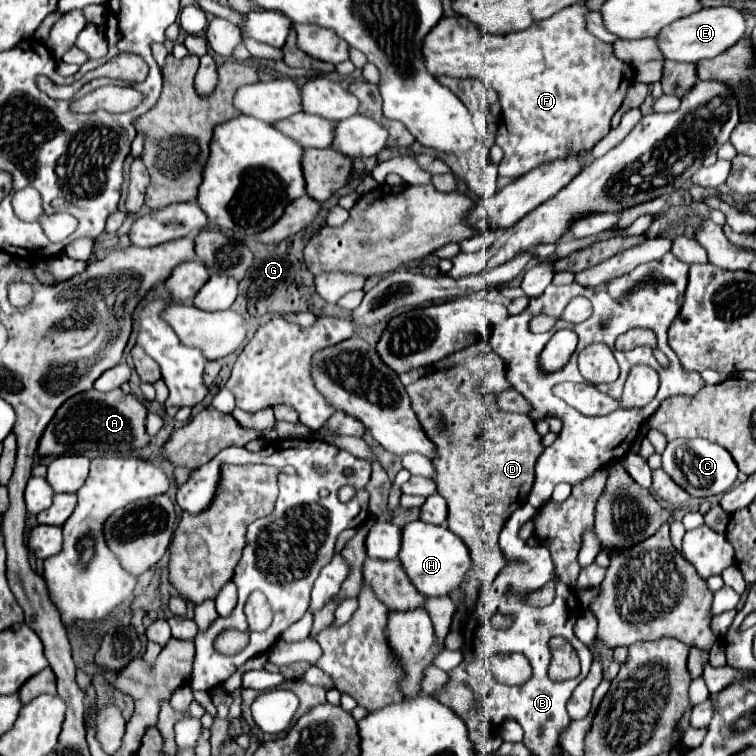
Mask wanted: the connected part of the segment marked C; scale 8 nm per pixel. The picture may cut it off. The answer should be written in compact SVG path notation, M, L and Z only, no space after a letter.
M675 439L669 441L667 449L663 451L663 469L665 473L691 497L709 497L725 493L737 481L737 465L727 449L707 439Z

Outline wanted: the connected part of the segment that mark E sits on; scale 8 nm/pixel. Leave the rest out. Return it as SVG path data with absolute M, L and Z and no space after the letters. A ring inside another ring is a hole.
M711 7L701 9L691 17L681 17L679 21L667 25L667 29L661 29L655 41L665 59L679 63L697 63L701 59L711 59L727 51L743 37L743 33L745 33L745 19L741 11L737 11L735 7Z

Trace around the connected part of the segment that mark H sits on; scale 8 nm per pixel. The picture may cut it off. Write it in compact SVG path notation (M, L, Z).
M423 521L407 523L401 529L399 561L407 579L415 585L415 589L423 597L449 595L449 591L463 581L465 573L471 567L471 557L467 553L467 547L455 533L451 533L445 525L429 525Z

